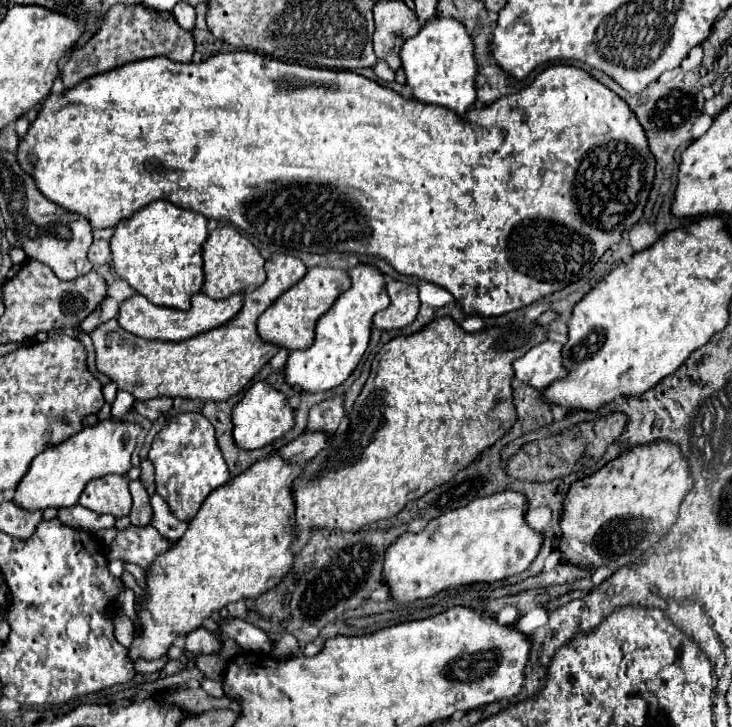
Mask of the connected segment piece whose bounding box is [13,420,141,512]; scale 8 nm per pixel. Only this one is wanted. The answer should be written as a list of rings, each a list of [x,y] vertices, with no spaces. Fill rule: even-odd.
[[[103,420],[101,424],[83,428],[75,436],[63,440],[61,444],[45,448],[45,452],[33,458],[27,474],[17,484],[13,502],[27,512],[75,506],[89,480],[95,480],[107,474],[129,472],[131,452],[135,450],[135,440],[139,432],[141,428],[137,424]]]

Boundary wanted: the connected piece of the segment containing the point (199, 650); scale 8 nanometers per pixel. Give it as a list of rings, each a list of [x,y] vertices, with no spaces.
[[[197,628],[197,632],[191,632],[185,636],[185,650],[199,656],[199,654],[215,654],[221,650],[221,640],[217,640],[211,632],[205,628]]]

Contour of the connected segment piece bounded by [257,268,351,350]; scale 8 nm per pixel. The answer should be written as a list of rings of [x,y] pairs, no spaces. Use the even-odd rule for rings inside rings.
[[[309,268],[307,274],[291,286],[287,292],[283,292],[257,320],[257,334],[263,342],[271,342],[279,348],[287,350],[305,350],[313,344],[313,328],[319,316],[323,316],[337,296],[349,288],[351,280],[345,270],[337,268]]]

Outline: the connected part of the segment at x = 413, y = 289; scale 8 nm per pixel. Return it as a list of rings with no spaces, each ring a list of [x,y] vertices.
[[[391,280],[387,284],[387,294],[391,298],[391,304],[389,308],[373,316],[373,326],[379,330],[395,330],[409,326],[415,320],[421,306],[417,286],[401,280]]]

